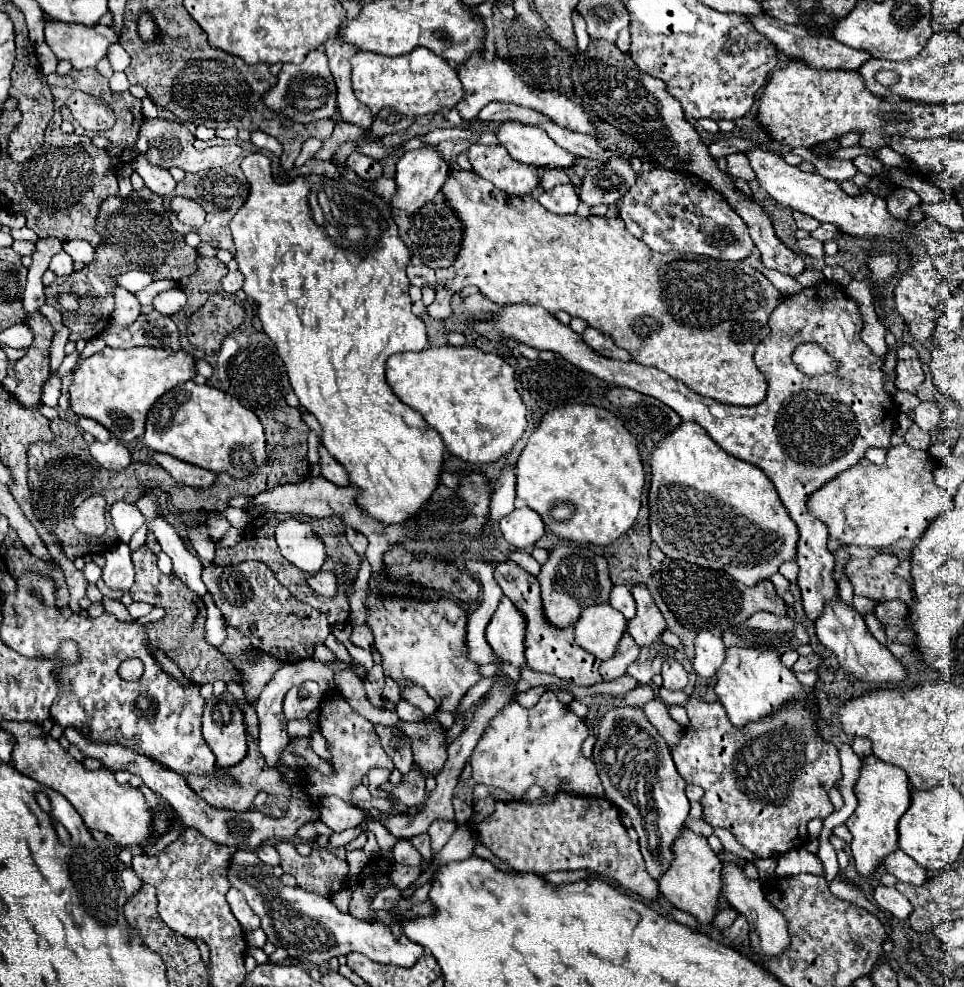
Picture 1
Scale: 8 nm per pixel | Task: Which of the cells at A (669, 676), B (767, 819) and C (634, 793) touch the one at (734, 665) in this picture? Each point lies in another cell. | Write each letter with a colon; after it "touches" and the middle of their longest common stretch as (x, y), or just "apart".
A: apart
B: touches (749, 722)
C: apart

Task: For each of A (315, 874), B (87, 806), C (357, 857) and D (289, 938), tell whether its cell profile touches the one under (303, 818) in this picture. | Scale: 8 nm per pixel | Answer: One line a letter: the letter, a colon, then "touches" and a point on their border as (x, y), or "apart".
A: touches (282, 839)
B: touches (108, 769)
C: apart
D: touches (246, 849)

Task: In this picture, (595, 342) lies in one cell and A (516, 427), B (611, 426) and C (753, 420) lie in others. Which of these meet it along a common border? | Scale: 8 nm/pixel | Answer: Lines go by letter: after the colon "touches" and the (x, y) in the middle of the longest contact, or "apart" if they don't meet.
A: apart
B: apart
C: touches (600, 353)

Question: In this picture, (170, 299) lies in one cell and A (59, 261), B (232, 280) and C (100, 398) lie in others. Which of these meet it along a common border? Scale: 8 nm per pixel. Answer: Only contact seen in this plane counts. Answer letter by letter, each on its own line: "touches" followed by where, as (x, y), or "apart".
A: apart
B: apart
C: apart

